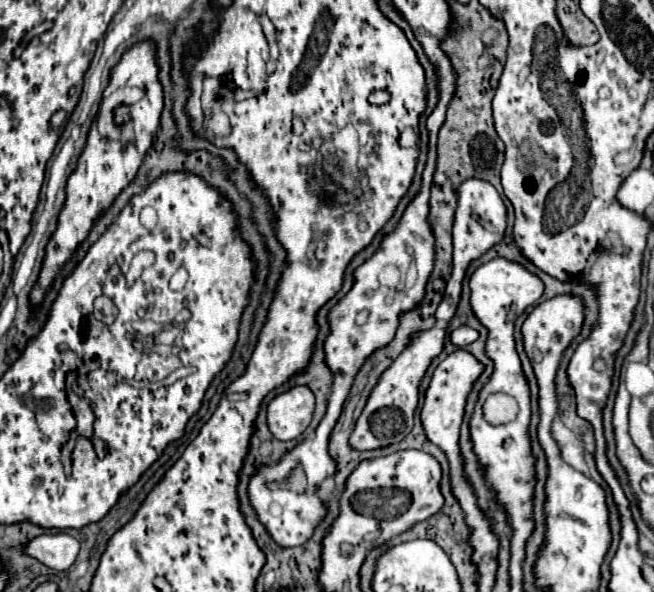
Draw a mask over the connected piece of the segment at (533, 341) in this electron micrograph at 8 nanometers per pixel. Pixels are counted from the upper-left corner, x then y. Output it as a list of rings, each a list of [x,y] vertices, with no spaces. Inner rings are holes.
[[[553,297],[541,305],[537,305],[521,325],[523,349],[529,357],[537,385],[539,385],[539,417],[555,417],[557,415],[557,399],[555,399],[555,373],[559,365],[559,357],[571,339],[581,331],[583,323],[583,305],[577,297]]]

